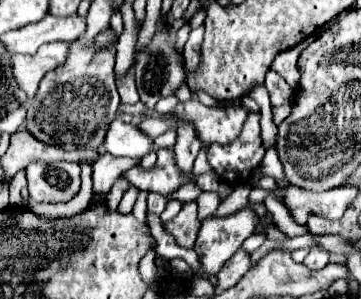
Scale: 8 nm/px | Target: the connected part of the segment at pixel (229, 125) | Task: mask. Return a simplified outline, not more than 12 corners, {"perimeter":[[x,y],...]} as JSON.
{"perimeter":[[178,102],[166,114],[174,128],[190,122],[202,144],[230,144],[240,136],[244,106]]}

